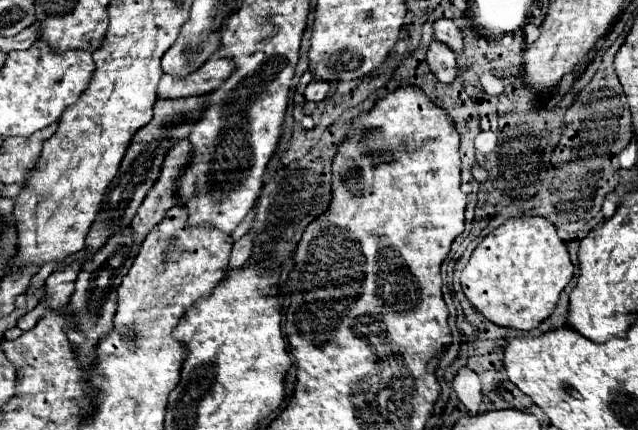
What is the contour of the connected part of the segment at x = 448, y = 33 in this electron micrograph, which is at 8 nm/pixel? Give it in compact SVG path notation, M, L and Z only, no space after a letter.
M438 19L438 21L434 23L434 37L436 37L440 43L448 45L454 53L460 53L460 51L464 49L462 33L460 33L460 29L456 27L456 23L450 21L450 19Z

